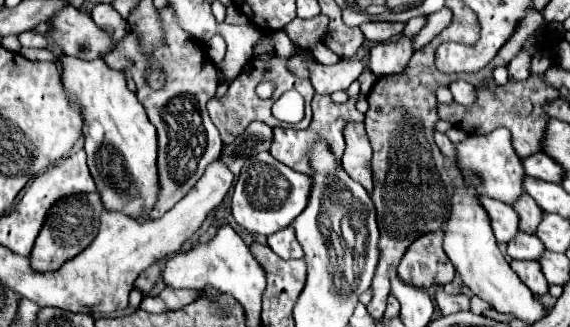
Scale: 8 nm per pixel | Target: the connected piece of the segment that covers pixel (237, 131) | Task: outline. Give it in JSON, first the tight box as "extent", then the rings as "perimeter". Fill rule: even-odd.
{"extent":[207,55,315,145],"perimeter":[[[271,55],[271,59],[267,59],[267,61],[263,61],[263,59],[251,59],[251,61],[245,65],[245,73],[241,73],[241,75],[229,85],[229,91],[227,91],[221,99],[211,99],[211,101],[207,103],[209,117],[213,119],[213,125],[219,129],[221,139],[223,139],[223,145],[233,143],[233,139],[235,139],[237,135],[241,135],[241,133],[245,131],[245,127],[247,127],[251,121],[263,121],[263,123],[267,123],[267,125],[271,125],[271,127],[281,127],[281,125],[287,127],[287,123],[281,123],[281,121],[277,121],[277,119],[271,115],[271,105],[273,105],[273,101],[275,101],[283,91],[291,89],[293,85],[295,85],[295,89],[297,89],[297,91],[303,95],[303,99],[305,99],[305,117],[303,117],[303,121],[299,121],[295,127],[297,127],[297,129],[309,127],[309,123],[311,123],[311,99],[313,99],[313,95],[315,95],[315,89],[313,89],[313,85],[311,85],[309,79],[293,75],[293,73],[289,71],[289,67],[287,67],[287,61],[289,61],[289,59],[279,59],[277,55]],[[267,77],[269,77],[269,81],[273,81],[273,83],[277,85],[277,89],[275,89],[275,95],[273,95],[271,99],[265,99],[265,101],[263,101],[263,99],[257,97],[255,85],[257,85],[259,81],[265,81]]]}

